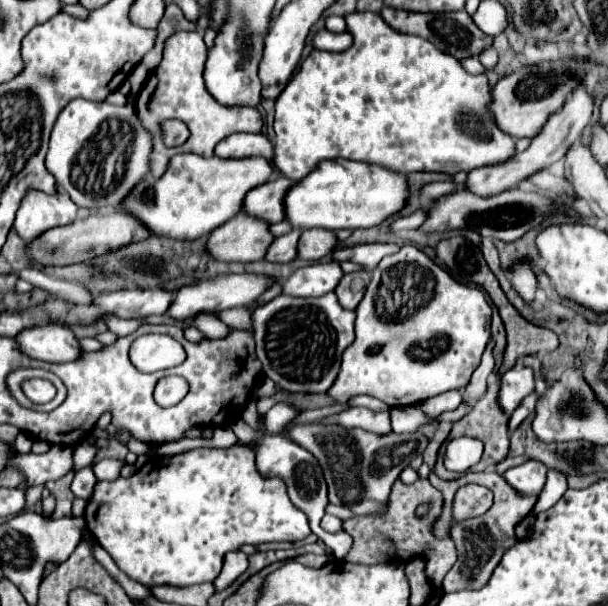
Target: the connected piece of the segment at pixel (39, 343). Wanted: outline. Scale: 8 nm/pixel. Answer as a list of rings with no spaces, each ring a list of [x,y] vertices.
[[[41,325],[25,329],[17,335],[17,341],[29,357],[51,363],[65,363],[83,355],[83,349],[73,331],[69,331],[69,327]]]

